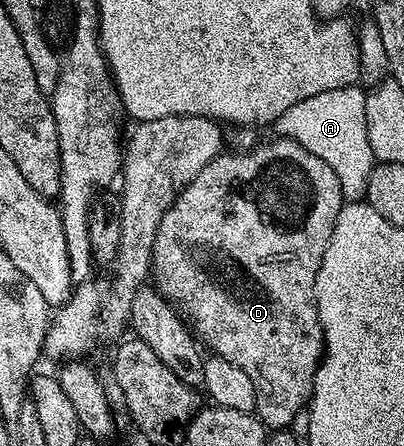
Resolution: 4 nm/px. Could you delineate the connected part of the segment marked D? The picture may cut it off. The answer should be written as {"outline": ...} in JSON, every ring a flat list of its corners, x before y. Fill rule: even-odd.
{"outline":[[274,138,268,143,256,142,254,147,235,153,239,155,220,153,215,156,213,161,209,161,209,165,205,165,193,178,188,179,187,186,180,190,179,194,175,196,175,200,172,201,171,208,159,219,151,249,149,271,153,276,154,286,160,294,181,308,182,314,189,320,190,326,193,328,194,334,201,340,202,346,204,348,207,346,206,350,212,355,225,357,225,361,237,365,237,369,245,369,249,381,253,381,253,393,257,393,254,414,261,420,264,427,287,429,290,428,299,411,308,406,311,390,315,384,315,371,323,357,323,330,315,308,315,278,325,249,329,245,333,225,345,200,337,174,325,161,321,161,319,157,309,153,309,150,302,148,293,139]]}

